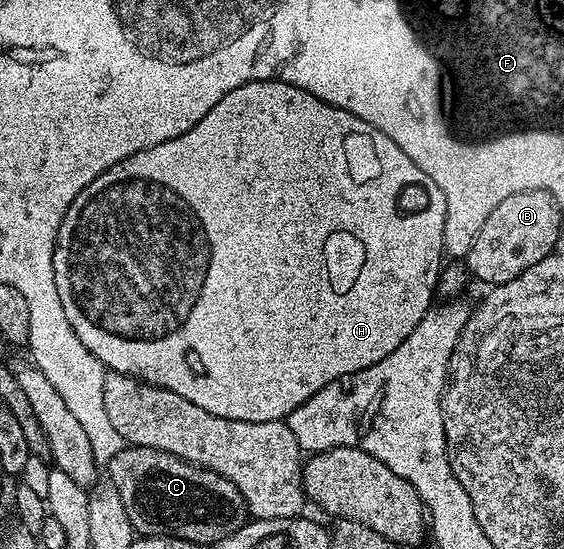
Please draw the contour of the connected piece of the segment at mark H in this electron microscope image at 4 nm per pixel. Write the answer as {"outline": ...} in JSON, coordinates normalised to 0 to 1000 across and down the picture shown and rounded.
{"outline":[[[489,144],[450,146],[440,153],[420,157],[420,164],[406,164],[406,171],[399,171],[399,179],[392,179],[392,186],[385,186],[385,193],[378,193],[378,200],[371,200],[371,208],[363,208],[363,215],[356,215],[356,222],[349,222],[349,230],[328,237],[328,244],[321,244],[300,259],[264,266],[257,273],[207,295],[199,306],[186,310],[186,317],[165,324],[165,332],[158,332],[158,339],[151,339],[151,346],[144,346],[137,353],[137,361],[129,361],[122,383],[108,404],[105,424],[98,435],[94,506],[101,506],[101,536],[108,536],[108,559],[115,563],[115,579],[122,579],[122,594],[129,594],[129,608],[137,608],[137,616],[144,616],[151,638],[158,638],[158,645],[170,648],[181,659],[184,672],[213,678],[223,685],[239,685],[259,699],[277,699],[282,707],[307,710],[314,718],[321,718],[321,725],[335,725],[335,732],[342,732],[342,740],[356,740],[356,747],[371,747],[371,754],[385,754],[385,761],[406,761],[427,769],[484,769],[486,765],[507,765],[509,756],[521,743],[534,740],[548,725],[555,725],[555,718],[562,718],[562,710],[583,703],[583,696],[676,659],[676,652],[697,645],[697,638],[704,638],[704,630],[711,630],[711,623],[718,623],[718,616],[725,616],[725,608],[732,608],[732,601],[743,592],[746,579],[754,579],[754,572],[768,557],[768,548],[775,539],[778,499],[789,474],[785,435],[789,434],[791,403],[789,353],[782,353],[775,332],[768,332],[768,324],[761,324],[761,317],[754,317],[754,310],[746,310],[746,302],[739,302],[732,295],[732,288],[725,288],[725,281],[718,281],[718,273],[711,273],[711,266],[704,266],[704,259],[697,259],[697,251],[690,251],[683,244],[676,244],[676,237],[654,230],[654,222],[640,222],[640,215],[633,215],[598,193],[569,186],[569,179],[562,179],[527,157]]]}

